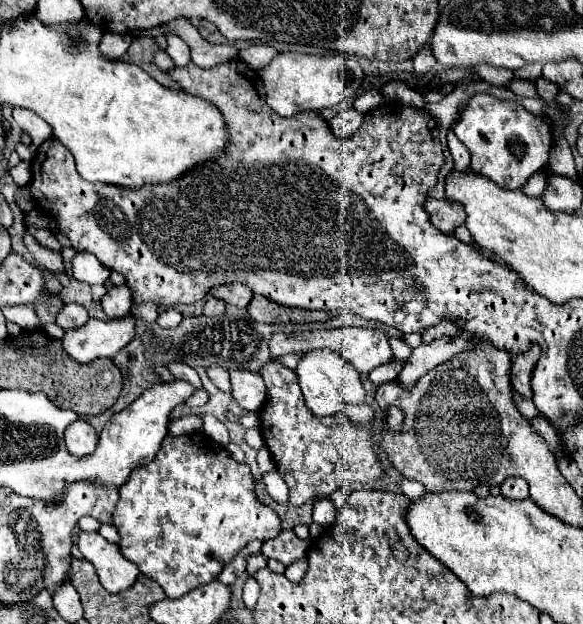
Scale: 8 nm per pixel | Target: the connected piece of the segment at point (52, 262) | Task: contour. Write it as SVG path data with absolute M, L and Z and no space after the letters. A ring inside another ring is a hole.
M26 226L23 239L25 245L27 245L27 249L33 253L35 261L37 261L39 265L43 265L45 269L49 269L49 271L55 273L55 275L57 275L57 273L65 273L61 253L55 253L55 251L47 251L47 249L43 249L43 247L33 239L33 235L29 233Z

